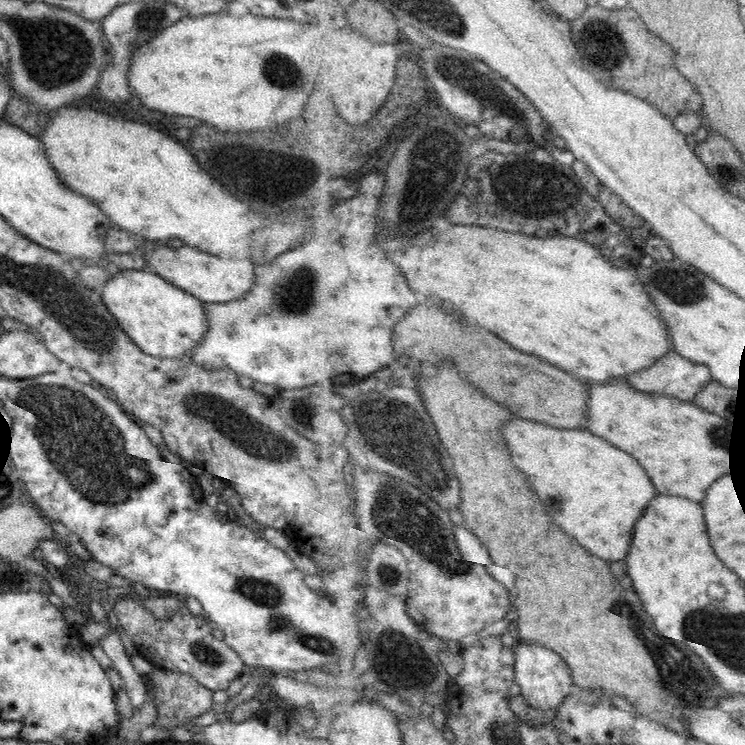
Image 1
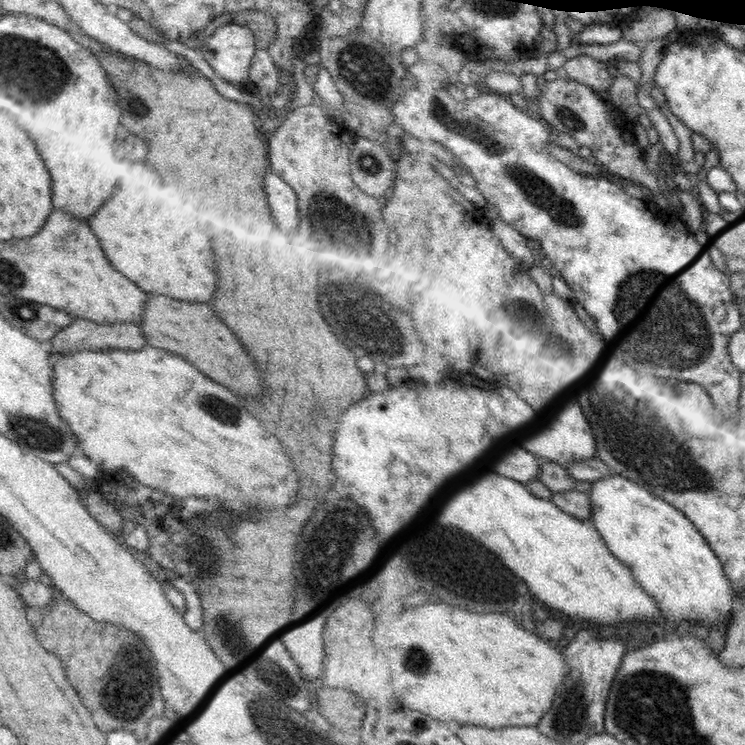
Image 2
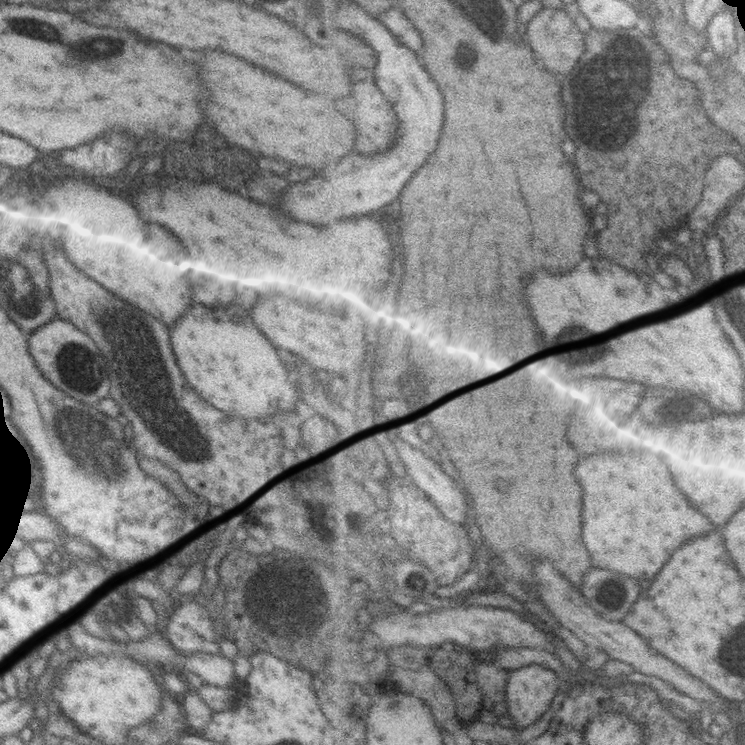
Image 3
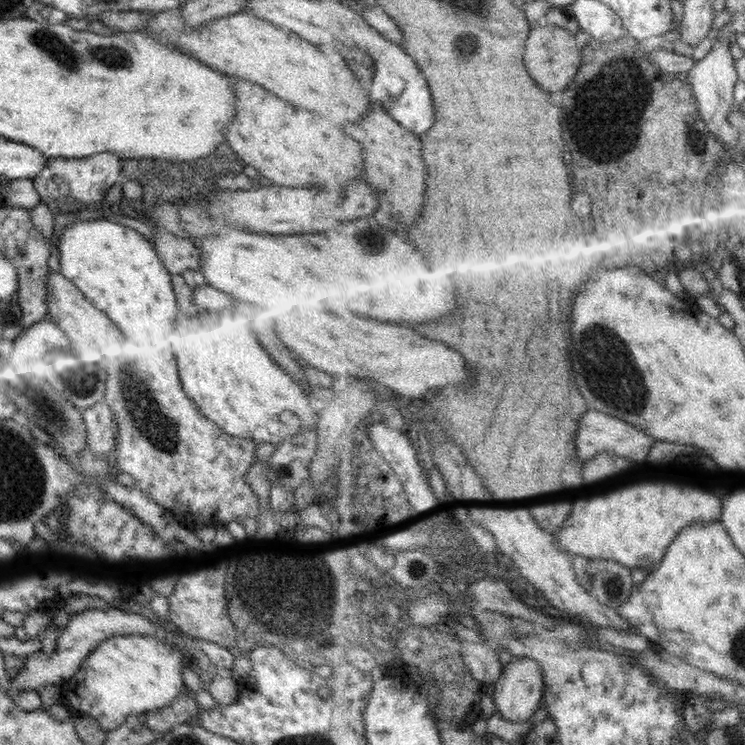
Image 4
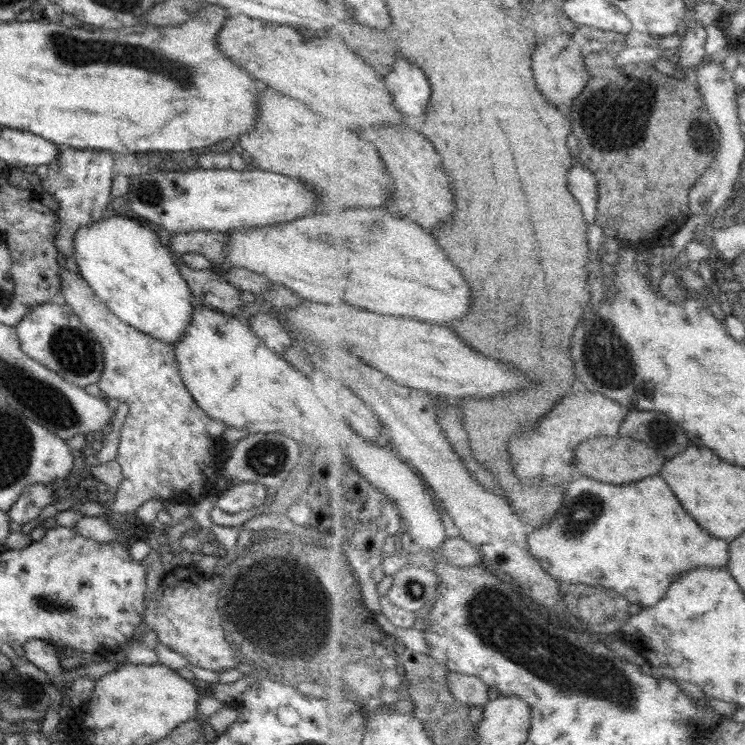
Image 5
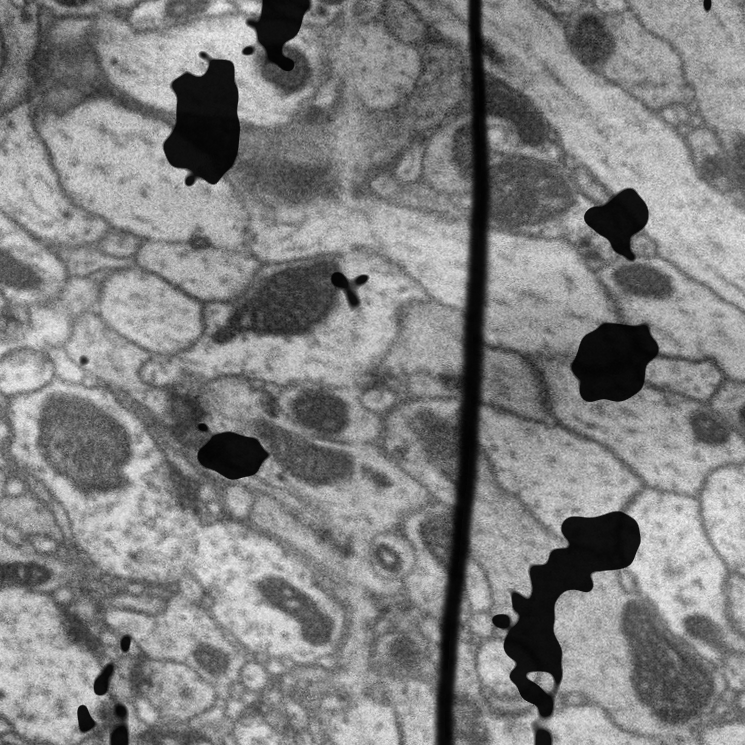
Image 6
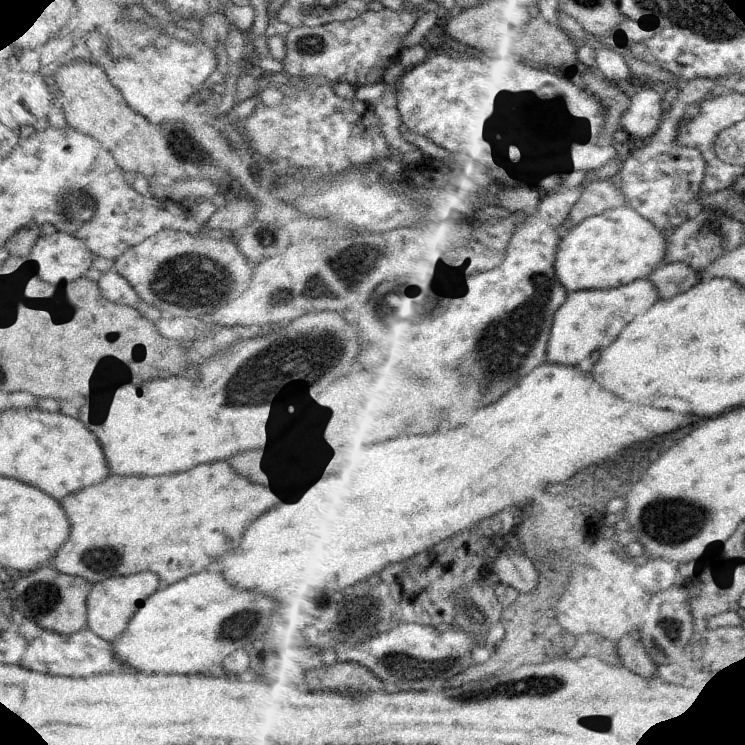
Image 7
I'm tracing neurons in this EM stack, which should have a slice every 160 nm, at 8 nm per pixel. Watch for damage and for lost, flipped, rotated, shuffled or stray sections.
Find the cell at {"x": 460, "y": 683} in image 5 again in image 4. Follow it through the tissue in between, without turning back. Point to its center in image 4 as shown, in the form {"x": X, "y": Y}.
{"x": 483, "y": 659}

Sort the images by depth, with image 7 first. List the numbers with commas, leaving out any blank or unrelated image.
7, 6, 1, 2, 3, 4, 5

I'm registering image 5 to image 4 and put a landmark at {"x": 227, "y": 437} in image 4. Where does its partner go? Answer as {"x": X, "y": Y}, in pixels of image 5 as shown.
{"x": 217, "y": 416}

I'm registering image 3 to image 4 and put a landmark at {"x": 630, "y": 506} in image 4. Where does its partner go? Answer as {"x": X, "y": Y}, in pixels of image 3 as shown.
{"x": 630, "y": 531}

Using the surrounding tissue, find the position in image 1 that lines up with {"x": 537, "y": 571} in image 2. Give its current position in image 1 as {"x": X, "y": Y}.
{"x": 176, "y": 174}

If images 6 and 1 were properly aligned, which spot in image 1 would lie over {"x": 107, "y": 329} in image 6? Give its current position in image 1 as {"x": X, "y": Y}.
{"x": 88, "y": 325}

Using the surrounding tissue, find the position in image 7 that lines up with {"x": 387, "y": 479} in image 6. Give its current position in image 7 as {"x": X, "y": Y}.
{"x": 307, "y": 293}

